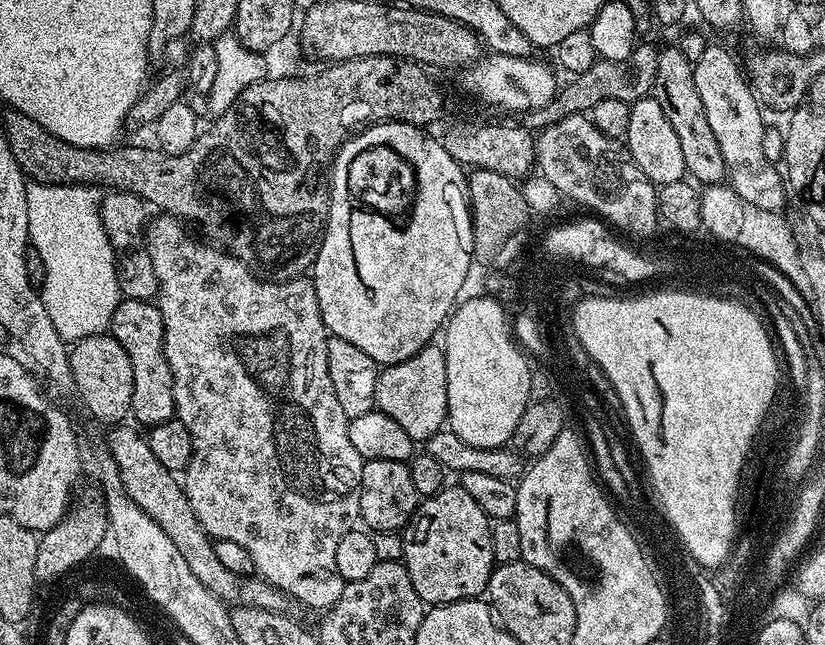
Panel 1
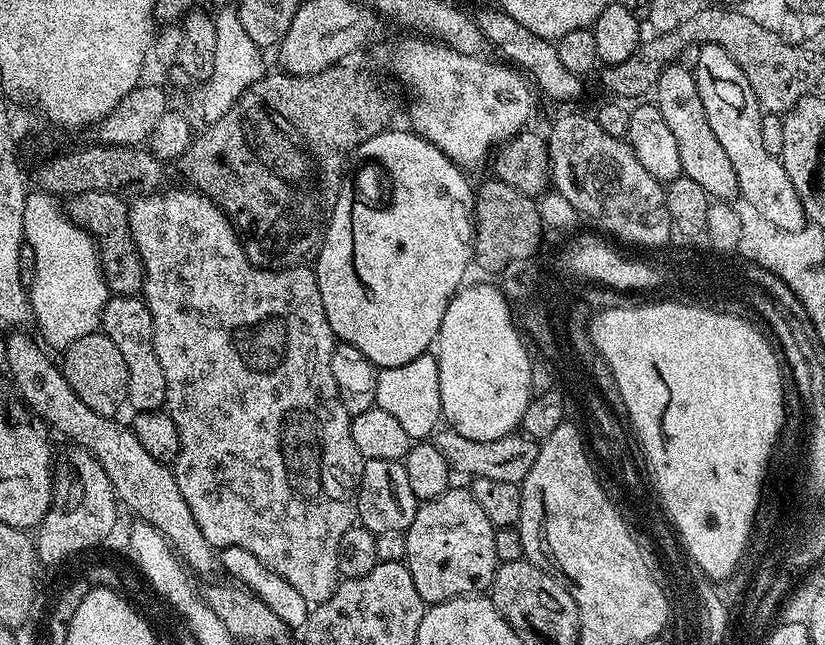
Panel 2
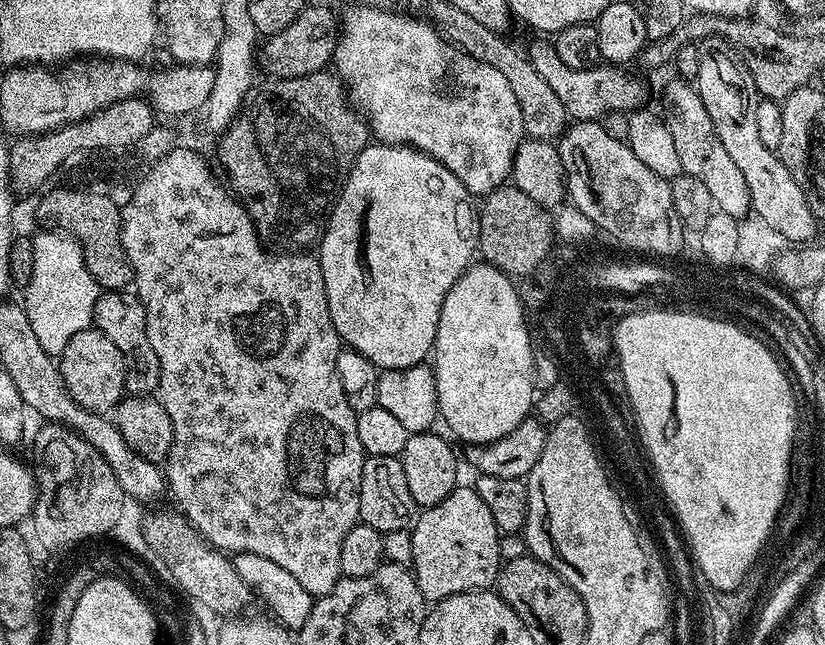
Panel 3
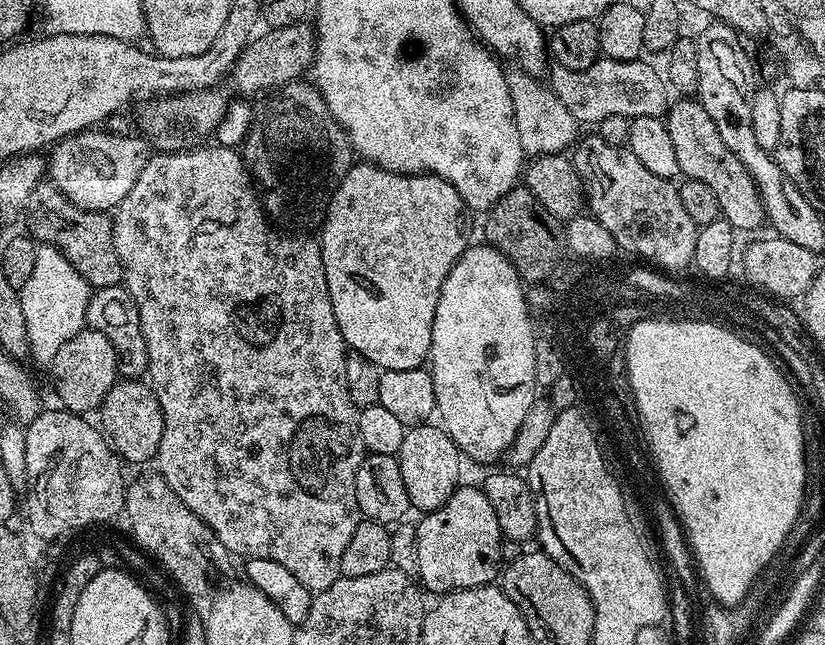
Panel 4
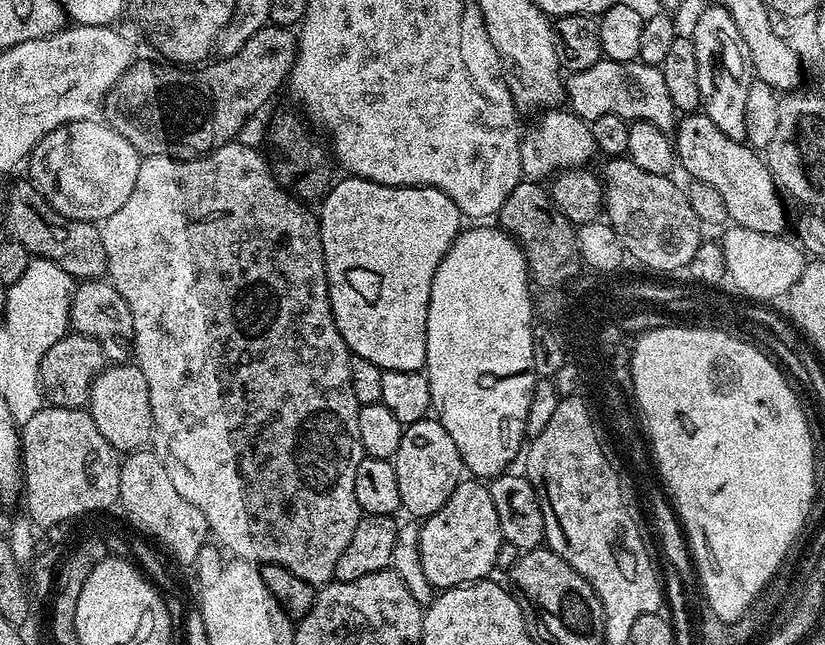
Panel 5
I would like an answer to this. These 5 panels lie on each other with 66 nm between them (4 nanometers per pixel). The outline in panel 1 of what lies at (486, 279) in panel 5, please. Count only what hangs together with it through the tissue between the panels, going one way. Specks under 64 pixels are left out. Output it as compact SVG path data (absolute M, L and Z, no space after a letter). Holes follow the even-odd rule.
M491 295L476 296L473 300L465 299L453 311L443 329L442 347L446 358L446 394L448 395L447 427L462 442L479 448L502 448L511 441L514 430L518 426L518 418L530 403L530 382L533 373L528 372L525 353L518 347L513 333L510 331L510 320L506 308Z

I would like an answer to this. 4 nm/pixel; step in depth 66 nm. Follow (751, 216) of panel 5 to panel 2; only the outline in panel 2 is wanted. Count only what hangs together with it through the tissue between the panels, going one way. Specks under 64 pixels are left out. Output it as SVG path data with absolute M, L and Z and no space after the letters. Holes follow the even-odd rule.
M679 62L666 65L656 82L654 95L657 110L674 134L678 145L678 159L686 170L686 176L698 182L713 201L735 201L740 190L738 178L734 174L734 166L730 166L730 158L726 158L726 150L722 150L714 130L710 130L710 122L706 122L702 98L698 98L698 86L693 69L685 68Z

